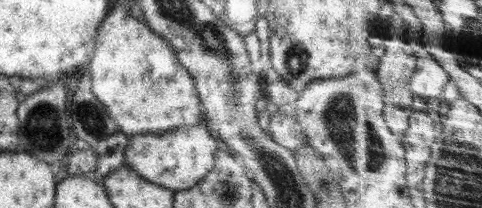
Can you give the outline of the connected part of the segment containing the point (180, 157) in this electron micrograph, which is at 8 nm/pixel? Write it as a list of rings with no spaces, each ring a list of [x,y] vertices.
[[[202,121],[194,126],[178,127],[154,135],[130,135],[130,144],[124,150],[124,164],[134,169],[139,176],[142,176],[150,183],[158,184],[173,191],[192,188],[211,172],[210,170],[214,168],[216,150],[223,147],[219,141],[212,137],[210,128],[205,121]]]

